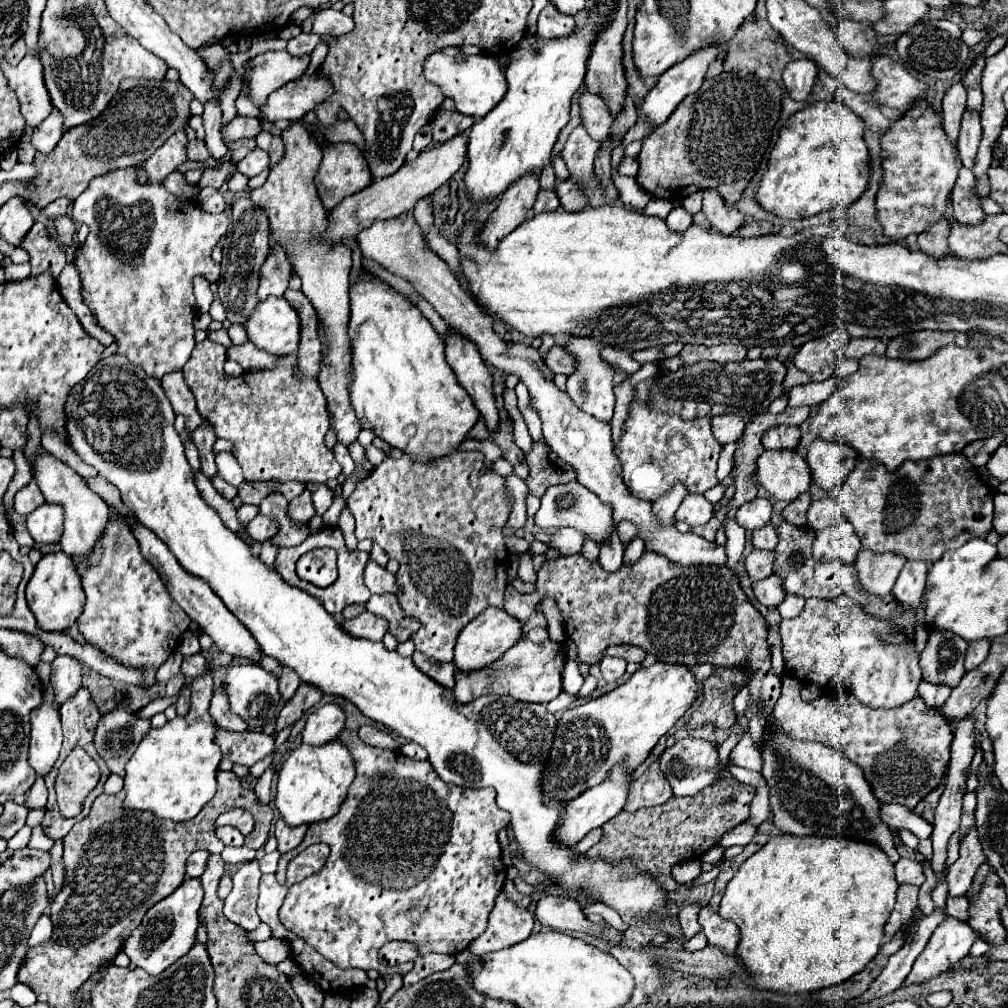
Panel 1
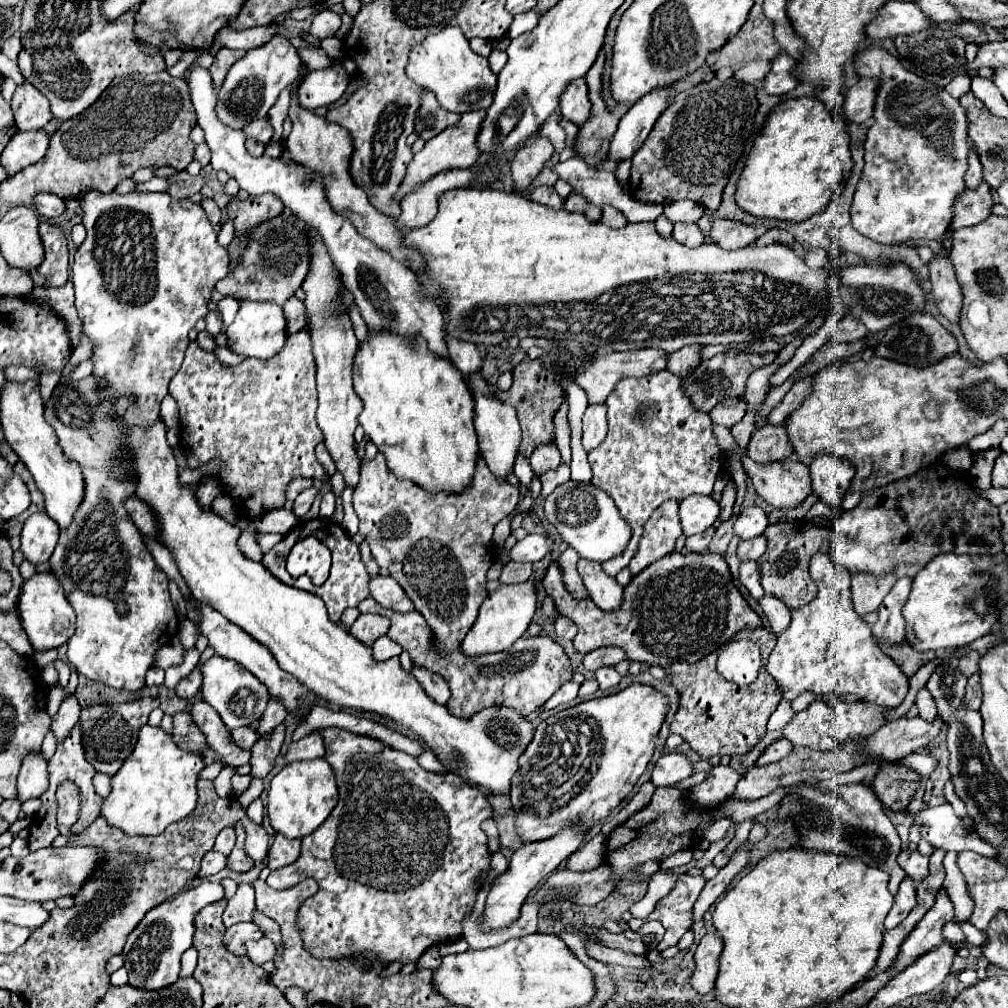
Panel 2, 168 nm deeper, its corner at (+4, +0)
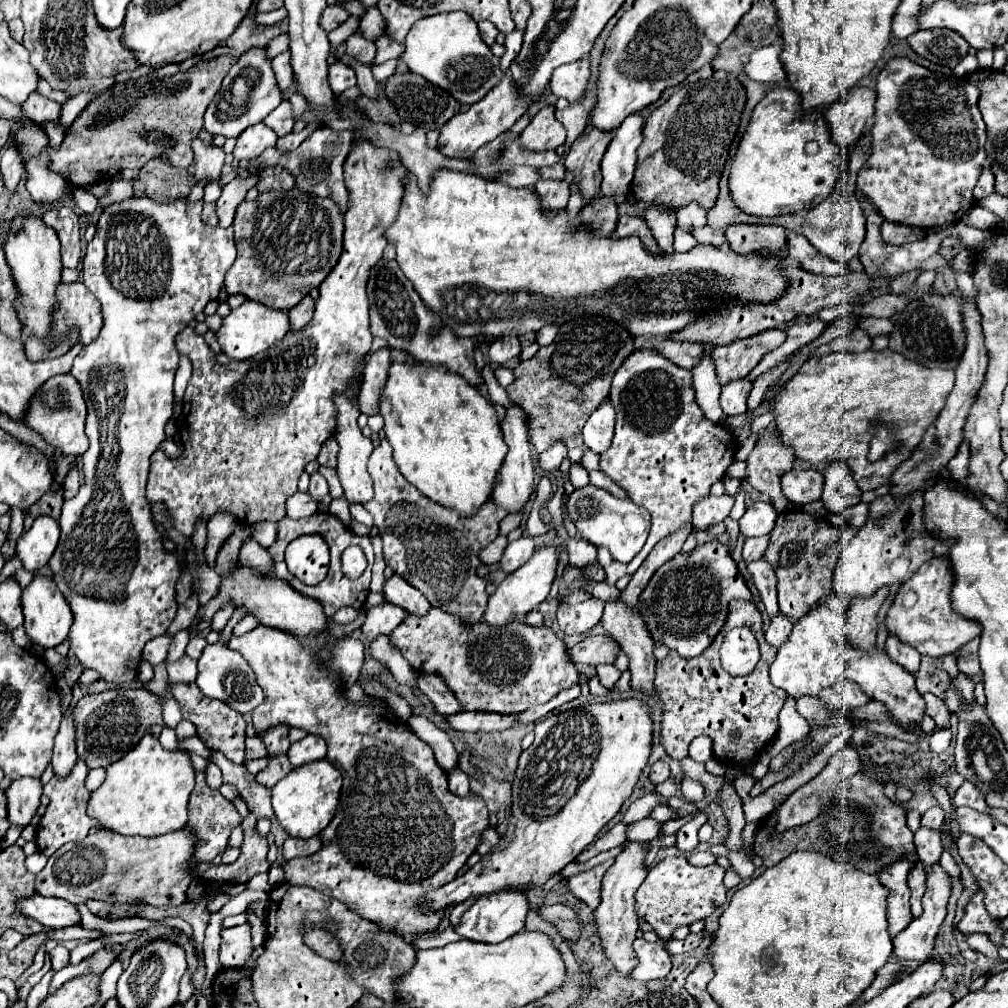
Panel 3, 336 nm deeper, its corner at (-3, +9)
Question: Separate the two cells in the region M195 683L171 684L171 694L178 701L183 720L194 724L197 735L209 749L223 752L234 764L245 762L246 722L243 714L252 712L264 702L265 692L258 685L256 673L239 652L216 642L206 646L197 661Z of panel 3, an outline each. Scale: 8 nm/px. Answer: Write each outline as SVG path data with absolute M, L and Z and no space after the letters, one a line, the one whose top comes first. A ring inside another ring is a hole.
M216 642L206 646L197 661L198 676L195 680L199 691L210 699L222 700L240 715L252 712L264 702L265 692L258 685L256 673L239 652L228 645Z
M176 683L170 686L173 699L178 701L181 708L183 720L189 720L194 724L197 735L204 741L206 747L223 752L224 756L234 764L243 765L246 757L245 738L247 737L246 722L244 722L243 716L224 704L222 700L204 696L196 683Z

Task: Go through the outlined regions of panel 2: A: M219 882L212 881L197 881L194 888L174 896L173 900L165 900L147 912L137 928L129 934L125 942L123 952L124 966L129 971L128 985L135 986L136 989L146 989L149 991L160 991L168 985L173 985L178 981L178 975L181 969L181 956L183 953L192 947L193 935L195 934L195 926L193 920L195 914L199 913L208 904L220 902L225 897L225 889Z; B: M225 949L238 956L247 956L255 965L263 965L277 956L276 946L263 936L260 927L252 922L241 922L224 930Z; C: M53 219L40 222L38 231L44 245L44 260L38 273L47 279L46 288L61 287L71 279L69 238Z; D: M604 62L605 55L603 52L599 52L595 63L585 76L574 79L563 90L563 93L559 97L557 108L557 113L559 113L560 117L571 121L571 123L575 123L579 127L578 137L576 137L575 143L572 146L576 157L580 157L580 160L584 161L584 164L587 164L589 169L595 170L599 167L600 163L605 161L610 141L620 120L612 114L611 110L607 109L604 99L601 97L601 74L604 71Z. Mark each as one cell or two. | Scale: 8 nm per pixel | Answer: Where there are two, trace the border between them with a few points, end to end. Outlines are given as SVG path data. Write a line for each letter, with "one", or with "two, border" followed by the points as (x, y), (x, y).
A: one
B: two, border (263, 936), (252, 939), (245, 946), (246, 955)
C: one
D: two, border (584, 77), (591, 106), (588, 118), (579, 127)

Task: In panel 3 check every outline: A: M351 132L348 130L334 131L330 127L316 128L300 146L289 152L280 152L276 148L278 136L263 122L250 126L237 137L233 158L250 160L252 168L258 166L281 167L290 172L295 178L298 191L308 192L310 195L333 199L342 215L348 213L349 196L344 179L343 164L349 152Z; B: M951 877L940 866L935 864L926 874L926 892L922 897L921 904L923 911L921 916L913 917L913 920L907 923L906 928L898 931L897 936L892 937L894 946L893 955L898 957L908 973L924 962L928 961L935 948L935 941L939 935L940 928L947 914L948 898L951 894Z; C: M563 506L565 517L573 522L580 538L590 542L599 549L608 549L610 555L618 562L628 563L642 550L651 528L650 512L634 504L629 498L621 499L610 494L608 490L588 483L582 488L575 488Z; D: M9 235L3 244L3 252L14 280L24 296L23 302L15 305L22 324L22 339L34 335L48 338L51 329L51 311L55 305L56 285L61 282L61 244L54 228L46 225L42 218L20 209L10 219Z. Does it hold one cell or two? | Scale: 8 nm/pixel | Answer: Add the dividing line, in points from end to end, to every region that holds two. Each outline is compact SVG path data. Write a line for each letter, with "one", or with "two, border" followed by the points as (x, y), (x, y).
A: two, border (274, 145), (266, 147), (256, 156), (248, 159)
B: one
C: one
D: one

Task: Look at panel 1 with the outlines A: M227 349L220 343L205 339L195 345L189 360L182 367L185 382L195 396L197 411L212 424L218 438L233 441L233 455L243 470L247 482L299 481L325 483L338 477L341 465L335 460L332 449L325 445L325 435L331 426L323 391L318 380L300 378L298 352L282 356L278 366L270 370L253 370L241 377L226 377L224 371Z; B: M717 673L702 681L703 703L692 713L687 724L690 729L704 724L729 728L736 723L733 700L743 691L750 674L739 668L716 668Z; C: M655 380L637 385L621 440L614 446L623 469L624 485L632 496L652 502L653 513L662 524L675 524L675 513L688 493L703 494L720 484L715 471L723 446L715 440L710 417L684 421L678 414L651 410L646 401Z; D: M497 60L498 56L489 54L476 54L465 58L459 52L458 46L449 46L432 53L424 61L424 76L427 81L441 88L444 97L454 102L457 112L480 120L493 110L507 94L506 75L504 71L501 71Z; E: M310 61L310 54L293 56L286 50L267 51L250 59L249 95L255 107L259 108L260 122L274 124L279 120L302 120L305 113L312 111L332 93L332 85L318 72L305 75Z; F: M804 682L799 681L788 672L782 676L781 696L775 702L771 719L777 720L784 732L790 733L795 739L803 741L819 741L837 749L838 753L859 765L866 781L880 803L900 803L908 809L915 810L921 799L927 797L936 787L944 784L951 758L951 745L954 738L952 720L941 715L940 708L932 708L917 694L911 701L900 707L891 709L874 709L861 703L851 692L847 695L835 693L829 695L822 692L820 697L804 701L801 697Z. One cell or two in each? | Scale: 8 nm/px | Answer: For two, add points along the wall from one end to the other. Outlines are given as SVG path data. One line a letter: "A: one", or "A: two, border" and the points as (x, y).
A: one
B: one
C: two, border (688, 492), (682, 483), (675, 483), (652, 502)
D: one
E: two, border (304, 75), (290, 80), (277, 88), (258, 107)
F: one

